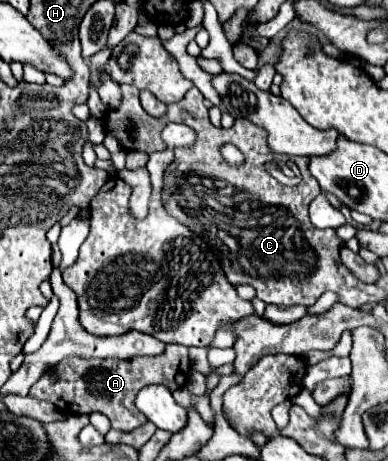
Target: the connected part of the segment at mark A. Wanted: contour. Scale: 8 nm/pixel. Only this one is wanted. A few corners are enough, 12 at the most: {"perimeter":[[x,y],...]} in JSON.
{"perimeter":[[159,356],[65,358],[29,388],[69,414],[101,412],[111,428],[145,424],[135,394],[177,390],[191,360]]}

